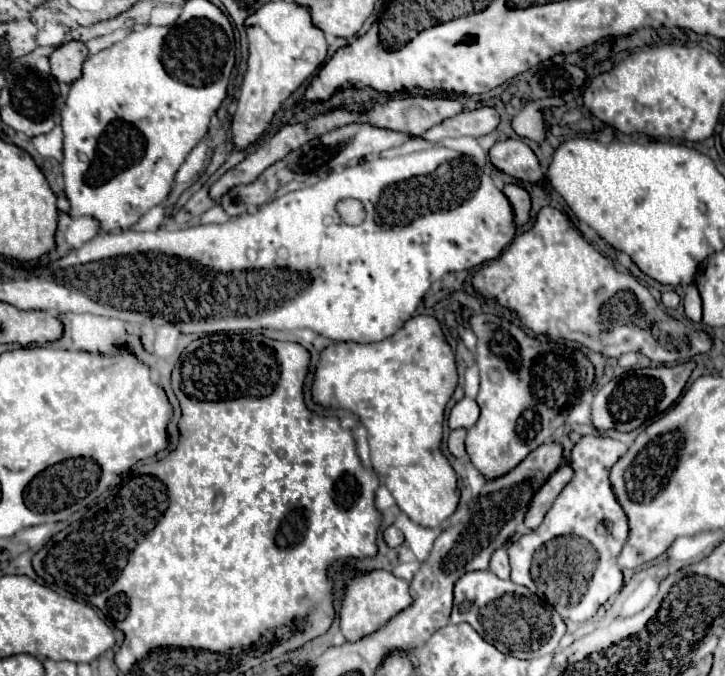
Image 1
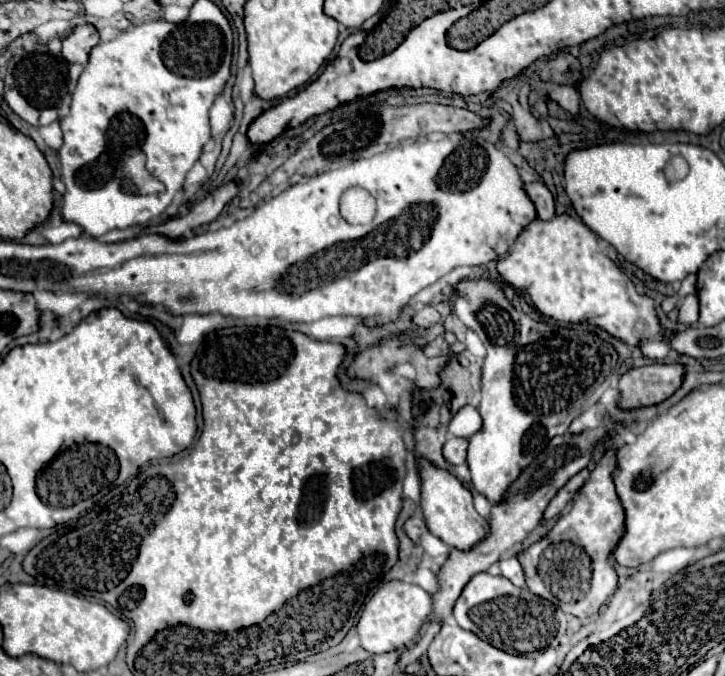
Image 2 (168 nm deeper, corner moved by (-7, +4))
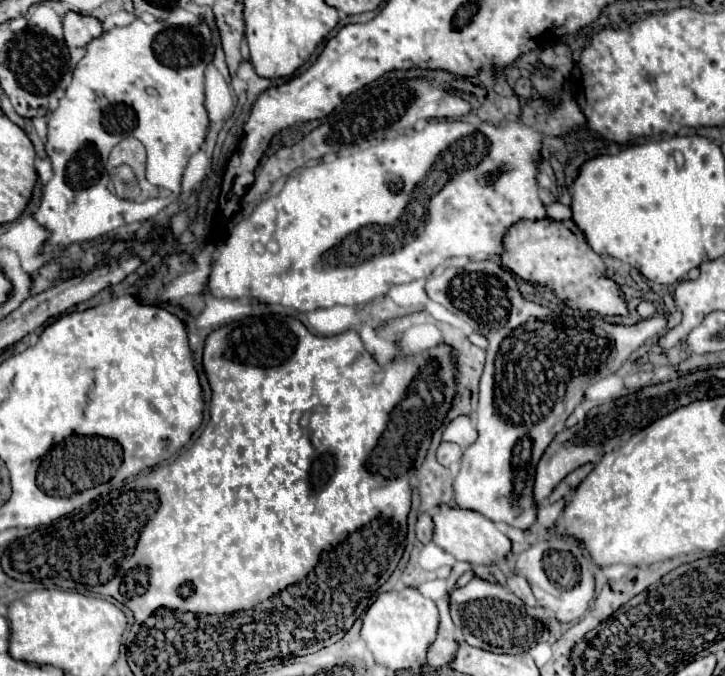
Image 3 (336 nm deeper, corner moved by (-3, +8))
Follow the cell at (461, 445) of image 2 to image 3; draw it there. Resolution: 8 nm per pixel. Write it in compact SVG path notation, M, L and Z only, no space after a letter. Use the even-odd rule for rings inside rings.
M443 441L443 443L439 445L439 449L437 449L437 461L439 461L441 465L445 465L445 467L451 465L453 461L459 461L461 455L463 455L463 449L461 449L459 445L455 445L455 443Z

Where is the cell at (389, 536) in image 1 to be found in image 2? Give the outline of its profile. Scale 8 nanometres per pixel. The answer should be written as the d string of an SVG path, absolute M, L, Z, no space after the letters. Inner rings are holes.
M411 517L411 519L405 523L405 531L407 531L407 535L411 537L411 541L413 541L413 543L419 543L421 535L427 531L427 525L425 525L425 521L423 521L423 519Z

